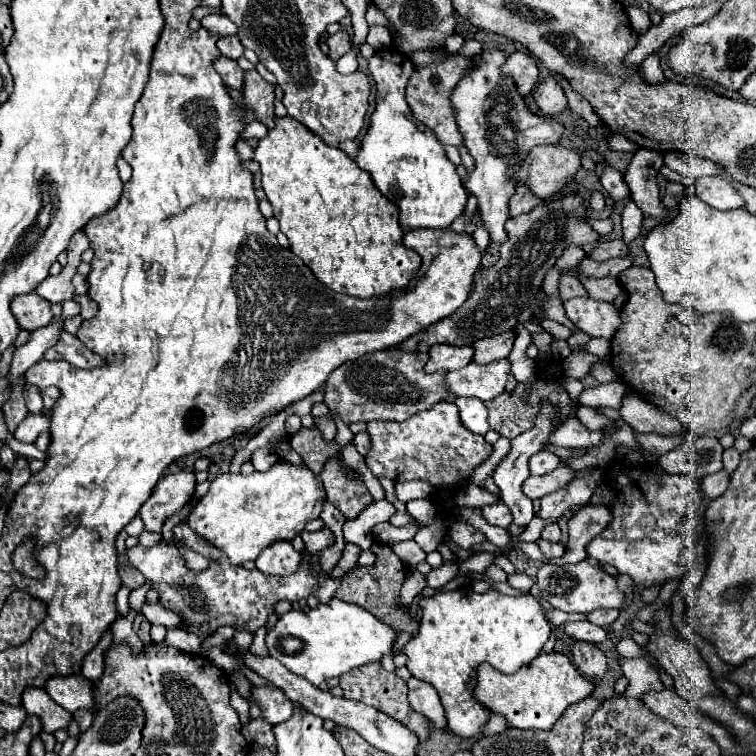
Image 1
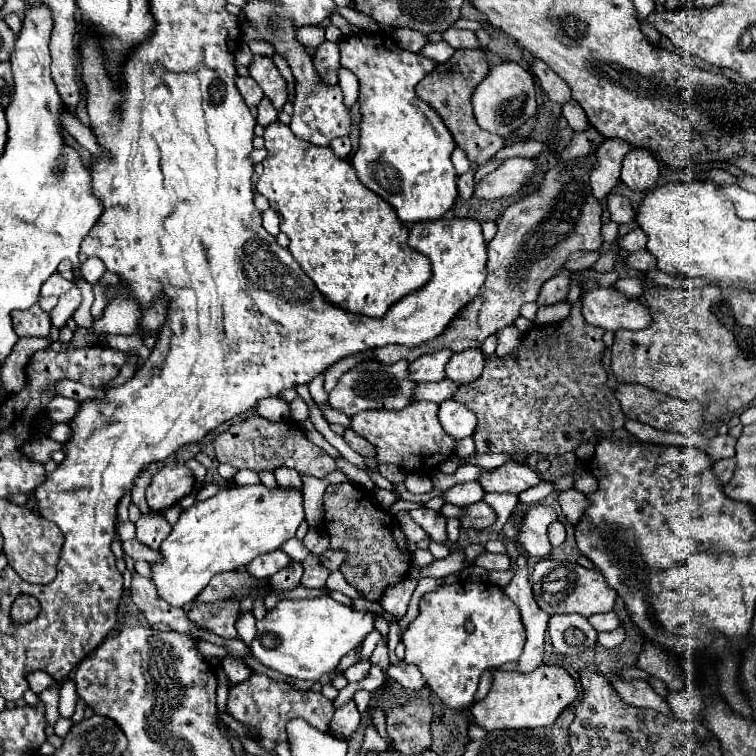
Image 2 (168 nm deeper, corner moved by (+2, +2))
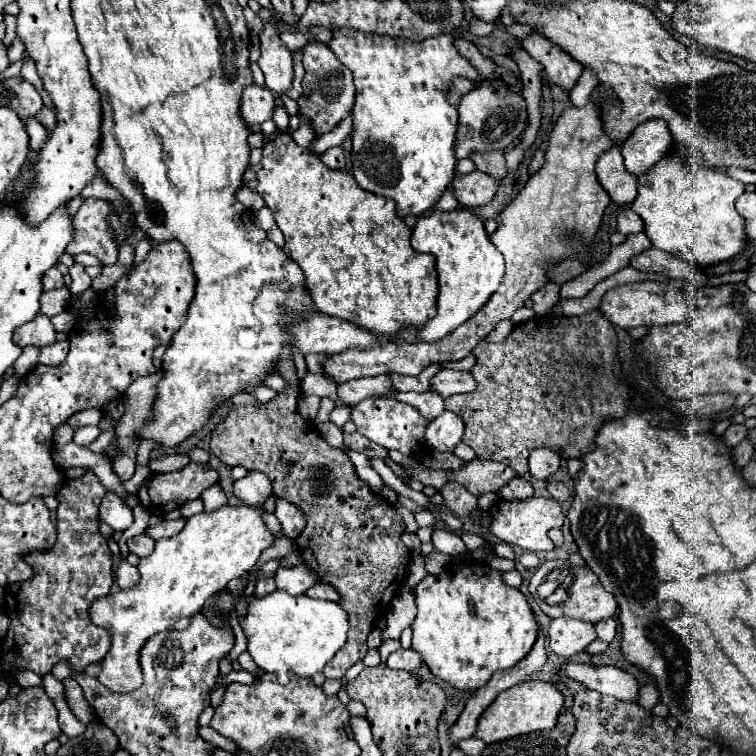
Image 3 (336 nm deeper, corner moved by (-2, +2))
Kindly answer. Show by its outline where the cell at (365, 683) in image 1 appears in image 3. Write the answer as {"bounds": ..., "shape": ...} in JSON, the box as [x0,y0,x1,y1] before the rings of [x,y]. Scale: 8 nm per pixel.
{"bounds":[382,589,416,643],"shape":[[[402,589],[402,593],[390,603],[390,611],[386,613],[386,629],[382,631],[382,643],[388,639],[400,639],[400,633],[412,625],[416,617],[414,593]]]}

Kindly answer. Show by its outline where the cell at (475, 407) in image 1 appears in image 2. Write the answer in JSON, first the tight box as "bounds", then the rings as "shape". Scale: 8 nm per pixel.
{"bounds":[438,399,476,439],"shape":[[[452,399],[440,403],[438,419],[440,419],[444,431],[454,439],[464,439],[474,433],[474,423],[476,423],[474,415],[470,415],[470,411],[466,411],[466,407],[462,407],[460,403],[454,403]]]}

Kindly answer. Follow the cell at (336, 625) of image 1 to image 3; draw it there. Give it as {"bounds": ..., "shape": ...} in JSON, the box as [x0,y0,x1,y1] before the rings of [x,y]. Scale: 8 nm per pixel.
{"bounds":[242,589,350,679],"shape":[[[276,589],[262,599],[252,597],[242,629],[248,637],[248,653],[262,671],[276,673],[278,677],[292,671],[298,677],[308,679],[314,673],[320,673],[342,645],[346,645],[350,623],[340,603],[312,599],[308,595],[292,597],[290,593]]]}

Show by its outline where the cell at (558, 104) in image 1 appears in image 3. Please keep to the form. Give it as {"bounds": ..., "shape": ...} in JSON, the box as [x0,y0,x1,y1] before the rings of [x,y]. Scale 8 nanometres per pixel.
{"bounds":[522,33,584,91],"shape":[[[532,33],[526,41],[522,41],[522,47],[532,59],[536,59],[544,67],[550,83],[558,85],[564,91],[572,91],[584,71],[578,61],[574,61],[570,55],[566,55],[562,49],[558,49],[538,33]]]}

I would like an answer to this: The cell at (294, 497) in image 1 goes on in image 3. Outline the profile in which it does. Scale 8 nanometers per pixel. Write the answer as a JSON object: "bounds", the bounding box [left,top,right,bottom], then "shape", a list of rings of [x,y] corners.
{"bounds":[90,503,274,693],"shape":[[[240,503],[188,517],[178,535],[156,541],[154,553],[140,559],[138,571],[142,579],[138,587],[112,593],[92,603],[90,619],[112,631],[112,647],[102,659],[102,671],[98,675],[102,685],[118,693],[138,689],[142,685],[138,653],[146,639],[158,631],[172,629],[180,617],[196,615],[232,579],[246,575],[256,565],[262,551],[274,545],[262,513],[262,507]]]}

